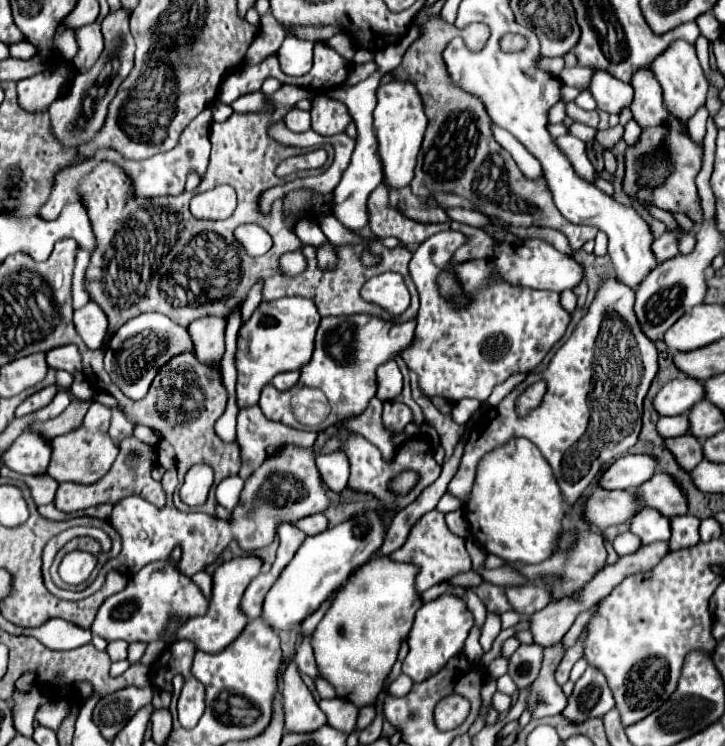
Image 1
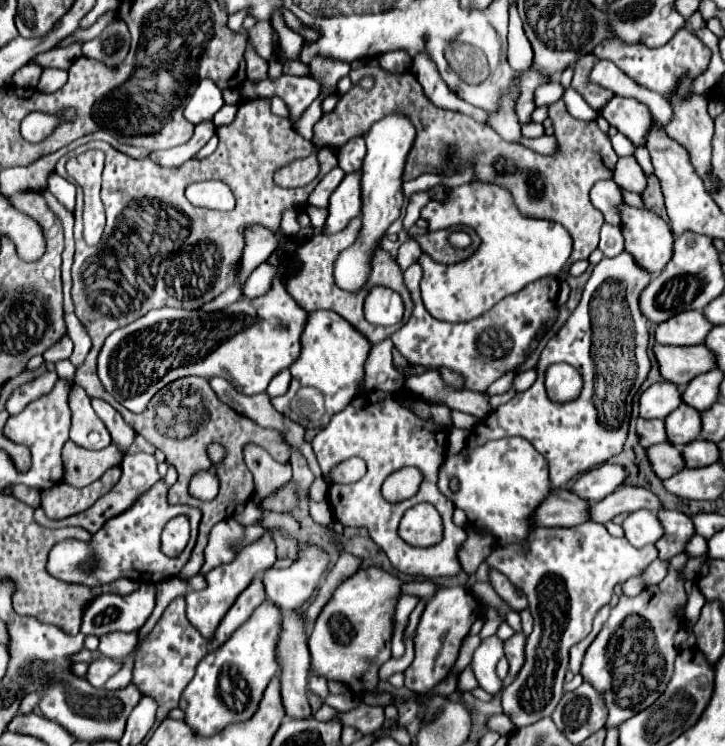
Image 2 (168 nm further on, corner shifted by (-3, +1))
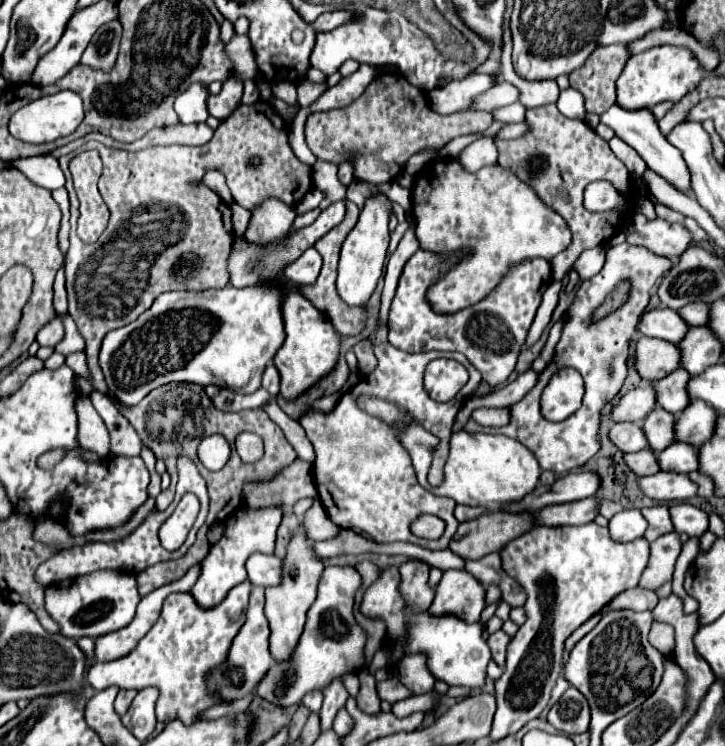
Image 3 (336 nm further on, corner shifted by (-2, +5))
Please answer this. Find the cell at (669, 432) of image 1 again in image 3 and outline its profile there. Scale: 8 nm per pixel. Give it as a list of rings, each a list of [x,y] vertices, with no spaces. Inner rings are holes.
[[[614,423],[614,427],[610,429],[610,439],[624,453],[642,451],[648,447],[648,439],[644,435],[644,429],[636,423]]]

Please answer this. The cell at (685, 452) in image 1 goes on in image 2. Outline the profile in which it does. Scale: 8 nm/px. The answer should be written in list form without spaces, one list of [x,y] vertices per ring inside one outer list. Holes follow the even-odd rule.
[[[659,443],[659,445],[649,447],[647,459],[651,463],[653,473],[659,479],[669,479],[685,467],[685,463],[681,463],[681,451],[677,447],[673,447],[671,443]]]

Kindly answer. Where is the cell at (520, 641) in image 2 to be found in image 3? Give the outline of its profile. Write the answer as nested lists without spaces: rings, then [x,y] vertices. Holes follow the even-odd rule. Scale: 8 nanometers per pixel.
[[[496,631],[488,637],[488,645],[492,649],[492,659],[504,667],[504,659],[506,659],[506,649],[508,649],[508,643],[510,643],[510,635],[506,635],[504,631]]]

